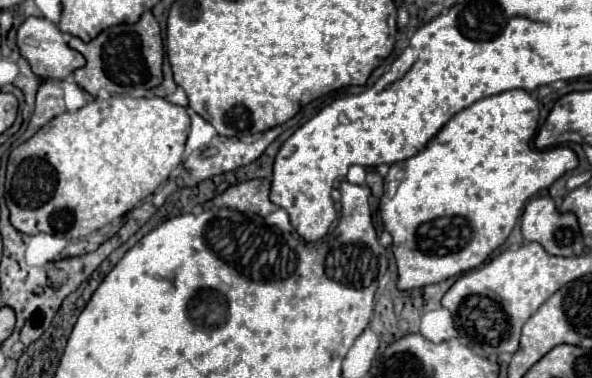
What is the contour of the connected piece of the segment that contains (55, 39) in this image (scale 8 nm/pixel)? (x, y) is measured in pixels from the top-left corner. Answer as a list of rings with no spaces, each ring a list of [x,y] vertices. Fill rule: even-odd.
[[[28,17],[20,29],[18,29],[18,35],[16,35],[16,43],[18,43],[18,49],[20,49],[20,55],[28,61],[30,69],[34,75],[42,77],[42,79],[54,79],[54,81],[64,81],[72,71],[84,67],[84,57],[70,49],[60,33],[60,29],[48,21],[48,19],[42,19],[42,17]]]

